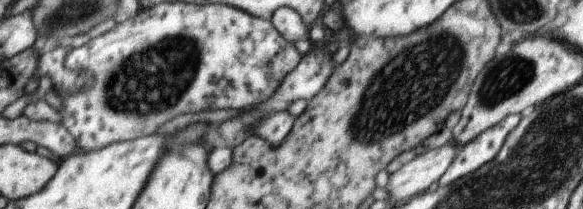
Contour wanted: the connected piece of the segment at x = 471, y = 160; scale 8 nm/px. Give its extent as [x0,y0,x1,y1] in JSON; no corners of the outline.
[439,115,522,187]

